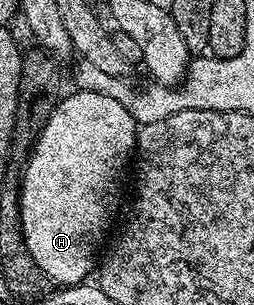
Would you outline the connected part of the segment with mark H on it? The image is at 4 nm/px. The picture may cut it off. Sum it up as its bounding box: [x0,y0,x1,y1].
[18,90,136,287]

